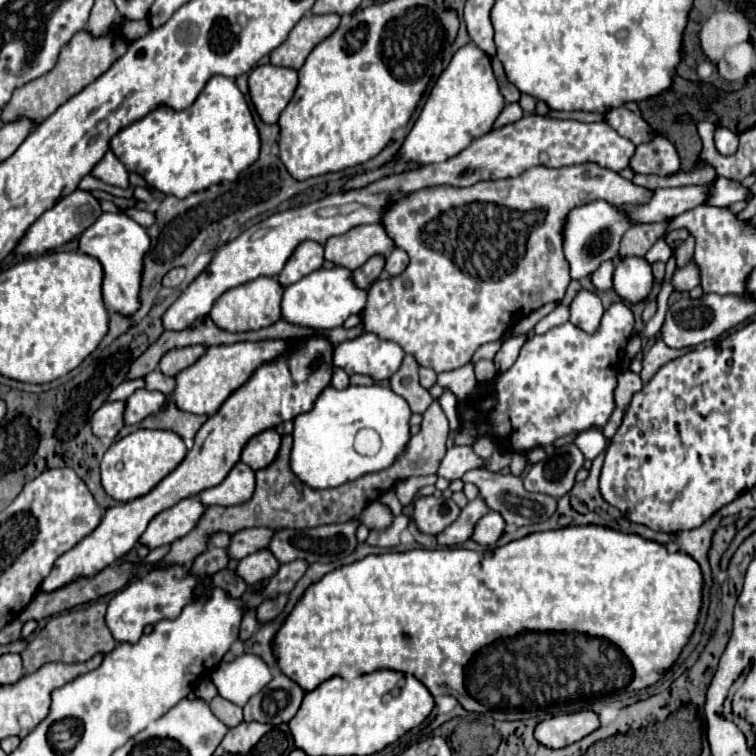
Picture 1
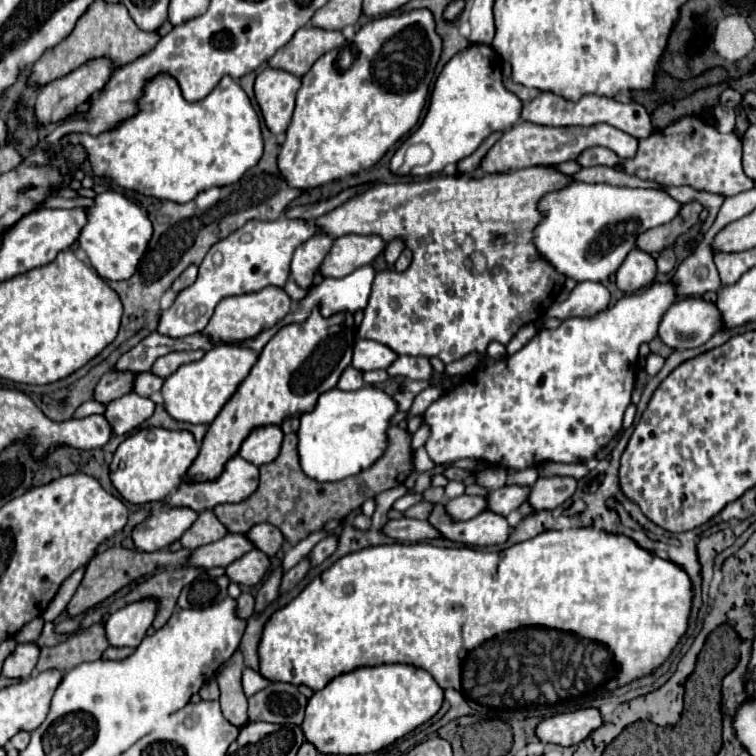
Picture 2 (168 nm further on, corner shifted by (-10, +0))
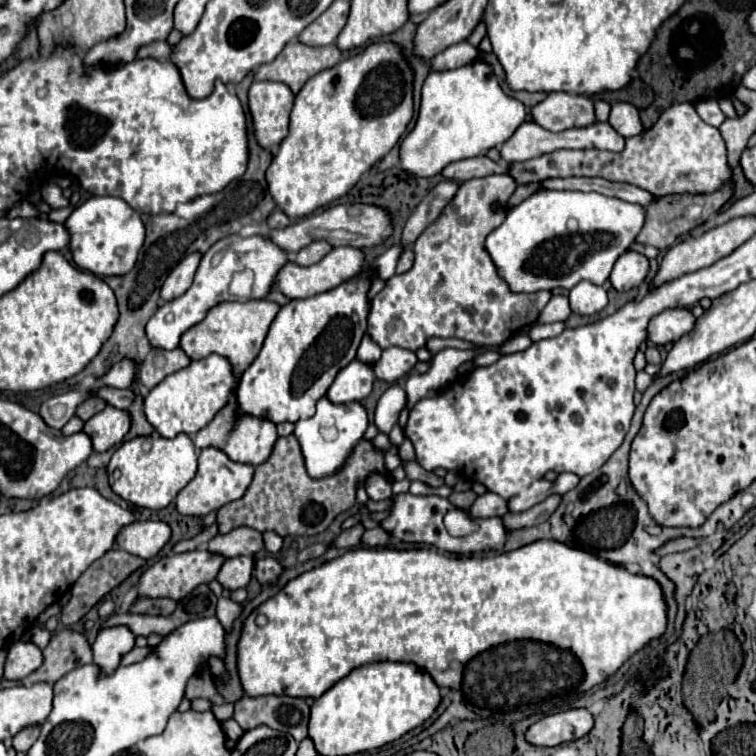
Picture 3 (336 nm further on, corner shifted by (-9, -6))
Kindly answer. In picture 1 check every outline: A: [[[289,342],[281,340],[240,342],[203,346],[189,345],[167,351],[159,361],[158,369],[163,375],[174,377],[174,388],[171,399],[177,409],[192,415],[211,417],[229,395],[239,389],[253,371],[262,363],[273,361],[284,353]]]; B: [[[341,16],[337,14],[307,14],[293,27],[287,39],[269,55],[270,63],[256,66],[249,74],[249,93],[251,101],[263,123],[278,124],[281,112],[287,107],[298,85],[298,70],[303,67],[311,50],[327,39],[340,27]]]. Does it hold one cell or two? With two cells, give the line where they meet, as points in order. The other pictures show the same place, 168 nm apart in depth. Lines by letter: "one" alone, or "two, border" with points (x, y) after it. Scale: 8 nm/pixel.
A: two, border (206, 346), (200, 356), (173, 376)
B: two, border (270, 64), (288, 66), (297, 70)

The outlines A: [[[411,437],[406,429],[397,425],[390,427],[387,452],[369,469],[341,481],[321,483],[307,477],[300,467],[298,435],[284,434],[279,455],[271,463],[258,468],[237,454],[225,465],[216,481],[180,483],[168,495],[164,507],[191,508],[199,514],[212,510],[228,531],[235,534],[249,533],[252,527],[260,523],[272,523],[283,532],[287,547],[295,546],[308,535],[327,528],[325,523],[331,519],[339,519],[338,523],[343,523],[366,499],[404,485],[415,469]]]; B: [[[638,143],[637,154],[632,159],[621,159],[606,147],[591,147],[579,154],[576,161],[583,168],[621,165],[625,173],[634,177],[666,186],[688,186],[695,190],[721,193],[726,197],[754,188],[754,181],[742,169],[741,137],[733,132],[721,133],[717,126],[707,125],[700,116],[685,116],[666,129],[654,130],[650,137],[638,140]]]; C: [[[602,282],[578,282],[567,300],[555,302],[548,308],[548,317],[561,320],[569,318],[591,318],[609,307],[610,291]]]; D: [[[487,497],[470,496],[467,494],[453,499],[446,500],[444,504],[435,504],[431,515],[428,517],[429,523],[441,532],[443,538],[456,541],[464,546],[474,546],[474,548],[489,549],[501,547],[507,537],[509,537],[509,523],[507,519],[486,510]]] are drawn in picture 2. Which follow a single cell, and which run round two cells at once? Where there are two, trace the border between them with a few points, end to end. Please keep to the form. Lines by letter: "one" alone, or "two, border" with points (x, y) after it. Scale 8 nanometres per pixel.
A: two, border (259, 468), (258, 484), (253, 492), (239, 502), (221, 503), (211, 509)
B: one
C: one
D: two, border (444, 504), (445, 513), (454, 521), (466, 520), (482, 510), (486, 510)

